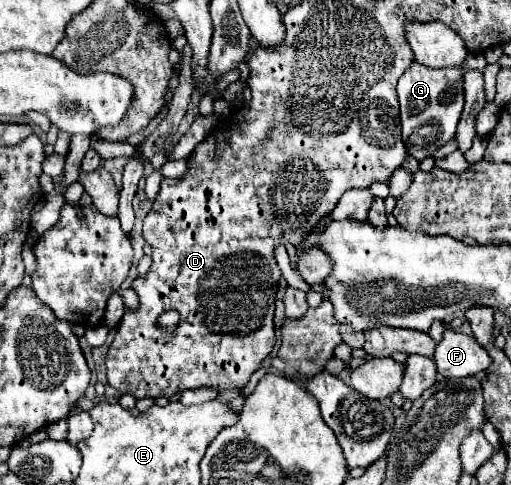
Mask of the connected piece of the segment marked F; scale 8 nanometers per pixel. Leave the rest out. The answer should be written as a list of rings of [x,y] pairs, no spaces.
[[[446,329],[434,349],[436,369],[444,377],[472,377],[486,371],[492,359],[474,337]]]

